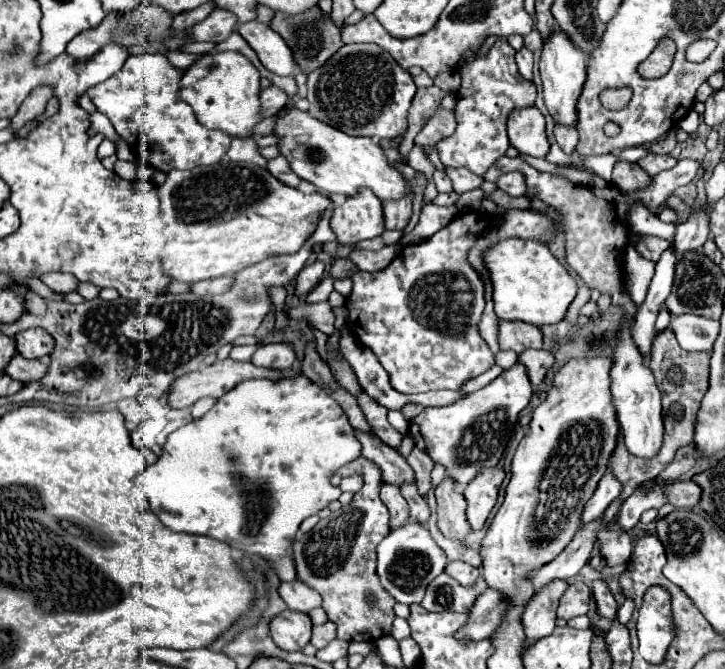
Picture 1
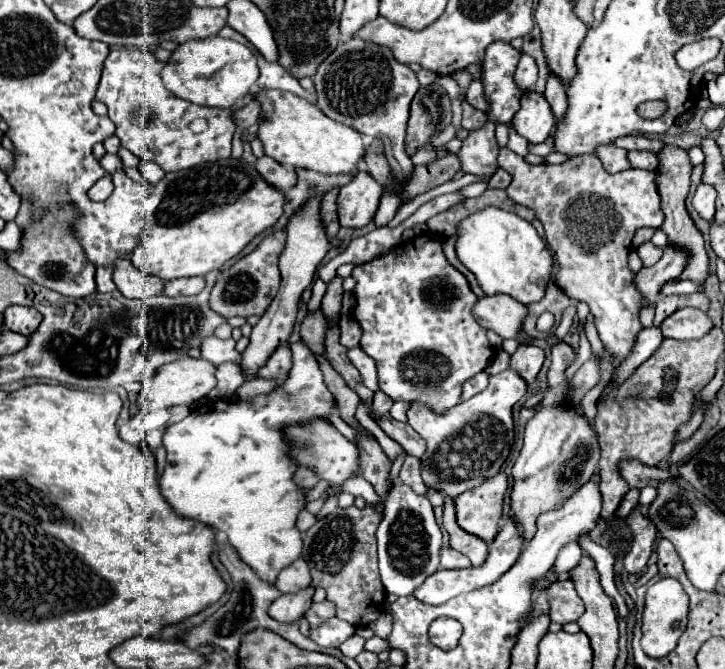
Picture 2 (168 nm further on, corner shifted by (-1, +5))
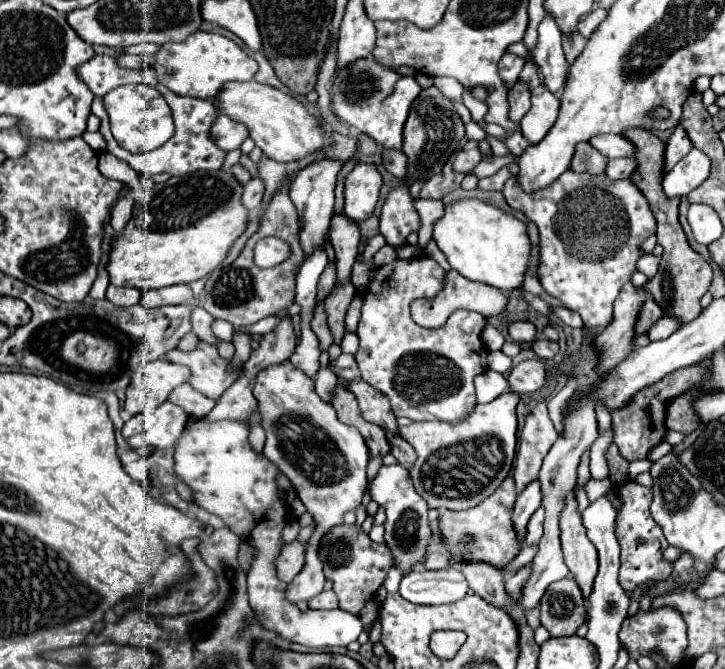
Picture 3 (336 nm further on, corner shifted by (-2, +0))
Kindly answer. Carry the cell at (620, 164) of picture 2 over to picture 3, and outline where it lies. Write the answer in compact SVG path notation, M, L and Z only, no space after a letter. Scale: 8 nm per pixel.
M580 143L576 147L574 159L570 169L578 171L578 173L590 173L590 175L602 175L604 169L608 165L608 157L604 157L602 153L598 153L596 149L592 149L590 143Z

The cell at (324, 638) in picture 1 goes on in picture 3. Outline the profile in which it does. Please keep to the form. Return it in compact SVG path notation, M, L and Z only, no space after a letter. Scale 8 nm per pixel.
M322 591L318 597L308 601L310 609L338 609L338 599L334 591Z

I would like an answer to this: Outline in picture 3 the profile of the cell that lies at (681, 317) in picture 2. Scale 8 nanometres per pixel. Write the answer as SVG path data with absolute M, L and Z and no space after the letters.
M662 317L660 321L656 321L656 323L648 329L648 337L650 337L650 341L666 339L666 337L670 337L678 327L680 327L680 321L676 321L676 317Z

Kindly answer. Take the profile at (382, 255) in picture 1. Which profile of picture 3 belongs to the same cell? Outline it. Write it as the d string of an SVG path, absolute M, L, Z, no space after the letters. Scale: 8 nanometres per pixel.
M418 199L418 201L416 201L416 209L418 209L420 221L422 221L422 227L420 227L420 233L418 233L418 237L420 237L418 247L420 247L422 253L424 253L426 243L432 239L430 235L432 235L432 225L434 225L434 221L436 221L440 215L444 215L444 203L442 203L442 201L436 201L436 199Z

